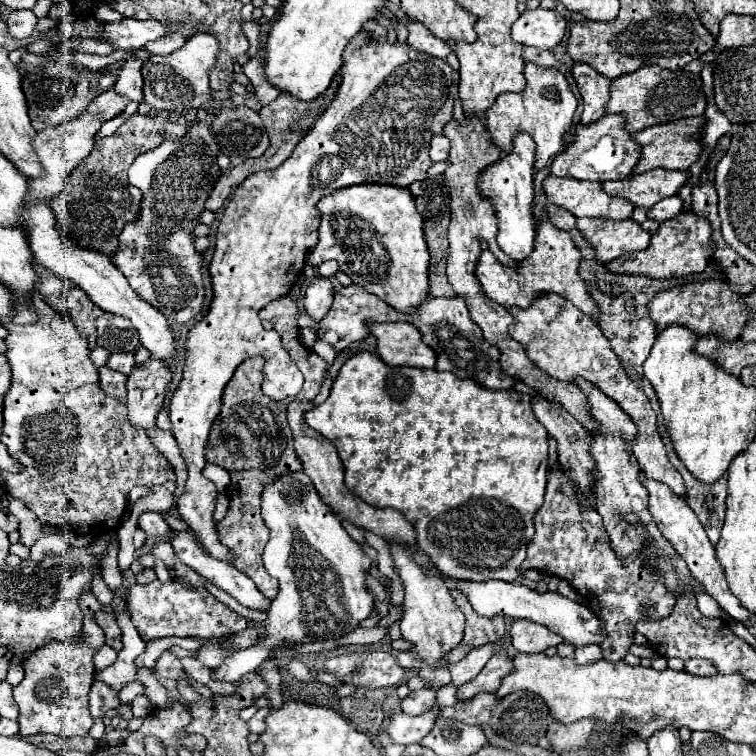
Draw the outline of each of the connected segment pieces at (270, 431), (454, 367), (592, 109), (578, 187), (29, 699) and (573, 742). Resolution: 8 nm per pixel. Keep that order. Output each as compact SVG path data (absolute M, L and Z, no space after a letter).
M258 355L254 359L244 361L238 365L234 377L228 381L222 397L222 435L234 433L242 441L244 459L236 457L234 451L226 449L224 445L216 449L206 449L206 461L216 463L224 467L230 473L230 485L226 493L230 495L230 509L224 521L218 523L218 539L224 547L230 549L234 555L234 567L246 573L258 587L258 591L274 599L278 593L278 579L266 573L262 565L262 551L268 543L268 527L260 517L260 493L262 485L270 483L270 479L276 479L282 473L288 471L300 471L302 463L298 461L298 455L294 451L294 435L290 431L286 409L292 399L286 401L272 401L262 393L262 365L266 361Z
M454 295L424 301L422 309L416 315L408 315L408 323L412 323L424 335L424 343L436 353L438 371L450 371L458 377L470 377L488 389L510 389L514 385L514 377L506 375L500 369L498 349L488 341L484 341L482 331L470 319L464 297Z
M574 63L572 75L578 83L578 91L584 101L584 113L580 123L592 123L606 115L606 103L610 101L610 79L598 75L588 63Z
M548 175L544 179L544 191L550 203L568 209L576 217L628 219L634 211L632 203L606 195L606 191L602 191L602 185L594 181L578 181Z
M84 593L80 605L86 605L86 617L82 627L82 639L74 643L50 641L48 645L34 651L24 661L26 677L20 685L14 687L14 699L20 707L20 735L38 735L38 733L52 733L60 737L76 737L88 735L92 727L92 715L88 711L88 693L94 681L94 651L106 643L102 629L94 623L94 613L102 609L92 593Z
M580 719L578 723L570 725L552 721L548 725L546 737L554 745L554 751L562 753L570 749L580 749L586 743L586 739L592 735L592 731L594 731L594 719Z

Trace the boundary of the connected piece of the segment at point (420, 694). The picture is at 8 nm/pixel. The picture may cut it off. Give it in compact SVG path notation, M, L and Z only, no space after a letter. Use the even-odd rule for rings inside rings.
M420 689L420 691L412 691L406 699L402 699L400 709L408 715L422 715L430 711L434 703L436 703L436 689Z

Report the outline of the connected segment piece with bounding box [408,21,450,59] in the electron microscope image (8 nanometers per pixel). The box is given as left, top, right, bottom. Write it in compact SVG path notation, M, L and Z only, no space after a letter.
M410 21L408 25L408 45L416 51L422 51L422 53L428 53L432 57L438 57L438 59L446 59L446 55L450 53L450 45L438 37L434 37L430 31L426 31L424 25L420 23L414 23Z

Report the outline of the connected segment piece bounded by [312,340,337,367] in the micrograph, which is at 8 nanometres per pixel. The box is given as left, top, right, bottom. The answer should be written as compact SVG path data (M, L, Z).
M316 340L312 350L328 363L328 367L332 365L337 355L334 348L329 343L322 340Z

